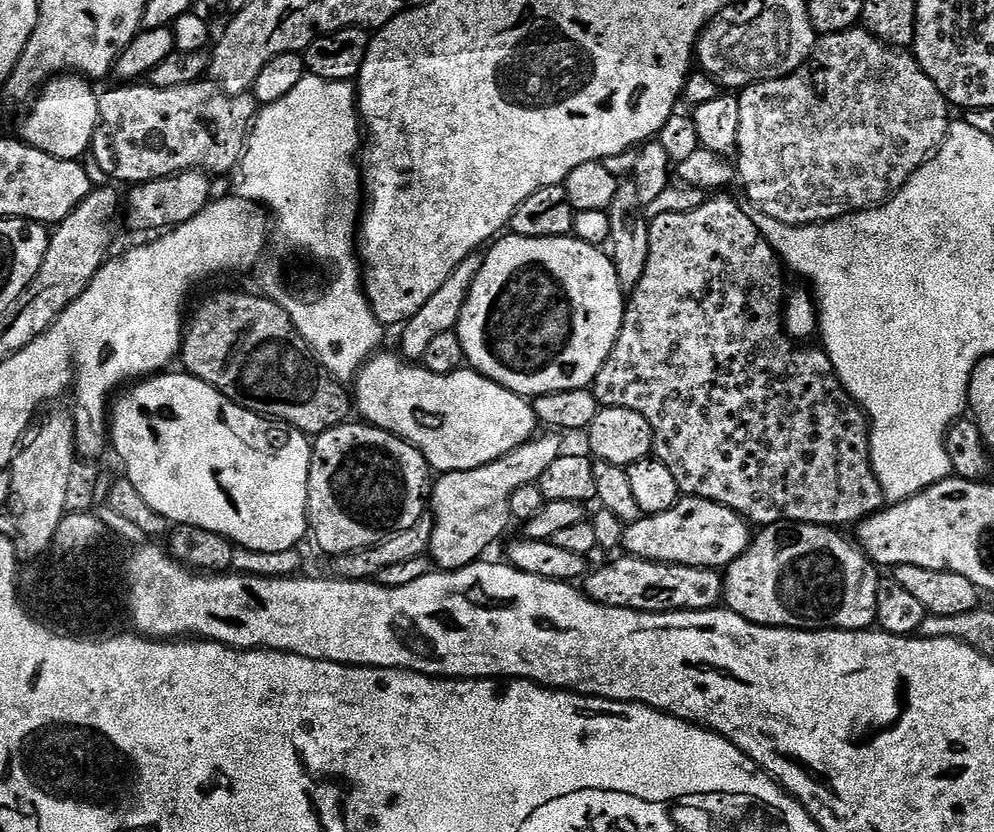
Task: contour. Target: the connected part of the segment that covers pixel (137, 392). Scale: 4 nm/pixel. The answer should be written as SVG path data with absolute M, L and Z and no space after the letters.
M183 370L165 371L163 374L149 376L131 386L125 387L115 397L110 408L110 444L120 455L124 463L123 475L134 484L138 493L146 500L146 504L168 520L173 525L189 524L198 526L202 530L210 530L219 536L225 536L233 545L241 548L249 548L255 552L281 552L290 550L299 545L303 536L309 535L308 527L308 479L310 478L310 458L312 457L313 441L297 428L291 428L288 424L281 424L266 416L260 416L256 412L246 410L238 406L230 398L226 398L214 386L202 382L197 376L189 376Z

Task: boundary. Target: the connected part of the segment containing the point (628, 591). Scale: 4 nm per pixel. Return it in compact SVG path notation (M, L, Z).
M627 554L595 568L583 577L582 591L594 602L611 608L629 608L635 612L704 612L717 607L724 595L724 581L714 568L663 564Z

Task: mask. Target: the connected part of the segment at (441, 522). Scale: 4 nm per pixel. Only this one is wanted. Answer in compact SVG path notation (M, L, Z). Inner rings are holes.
M552 430L545 431L543 434L533 436L528 443L518 445L514 450L502 454L502 458L486 466L478 466L474 470L462 470L461 472L445 472L433 483L430 515L434 522L434 530L428 552L437 569L465 568L468 564L477 563L483 557L480 555L507 530L508 523L513 523L512 495L522 486L540 481L546 469L562 454L559 440L561 437Z

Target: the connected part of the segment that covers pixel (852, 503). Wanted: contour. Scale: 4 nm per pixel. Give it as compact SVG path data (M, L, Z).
M728 194L709 195L702 206L689 212L667 212L651 217L648 225L650 256L646 262L646 272L627 297L622 330L618 334L614 350L610 350L610 358L606 358L602 370L590 386L591 390L601 406L638 410L638 414L642 414L642 418L650 422L654 455L657 460L666 462L684 496L706 498L710 502L732 508L752 526L785 522L825 526L859 525L861 520L880 511L886 504L884 491L872 469L868 417L842 386L836 376L836 367L830 362L823 347L808 348L812 346L793 340L784 331L785 265L770 246L770 242L766 242L758 226L754 226L749 209L743 203L740 205L734 197L724 195Z

